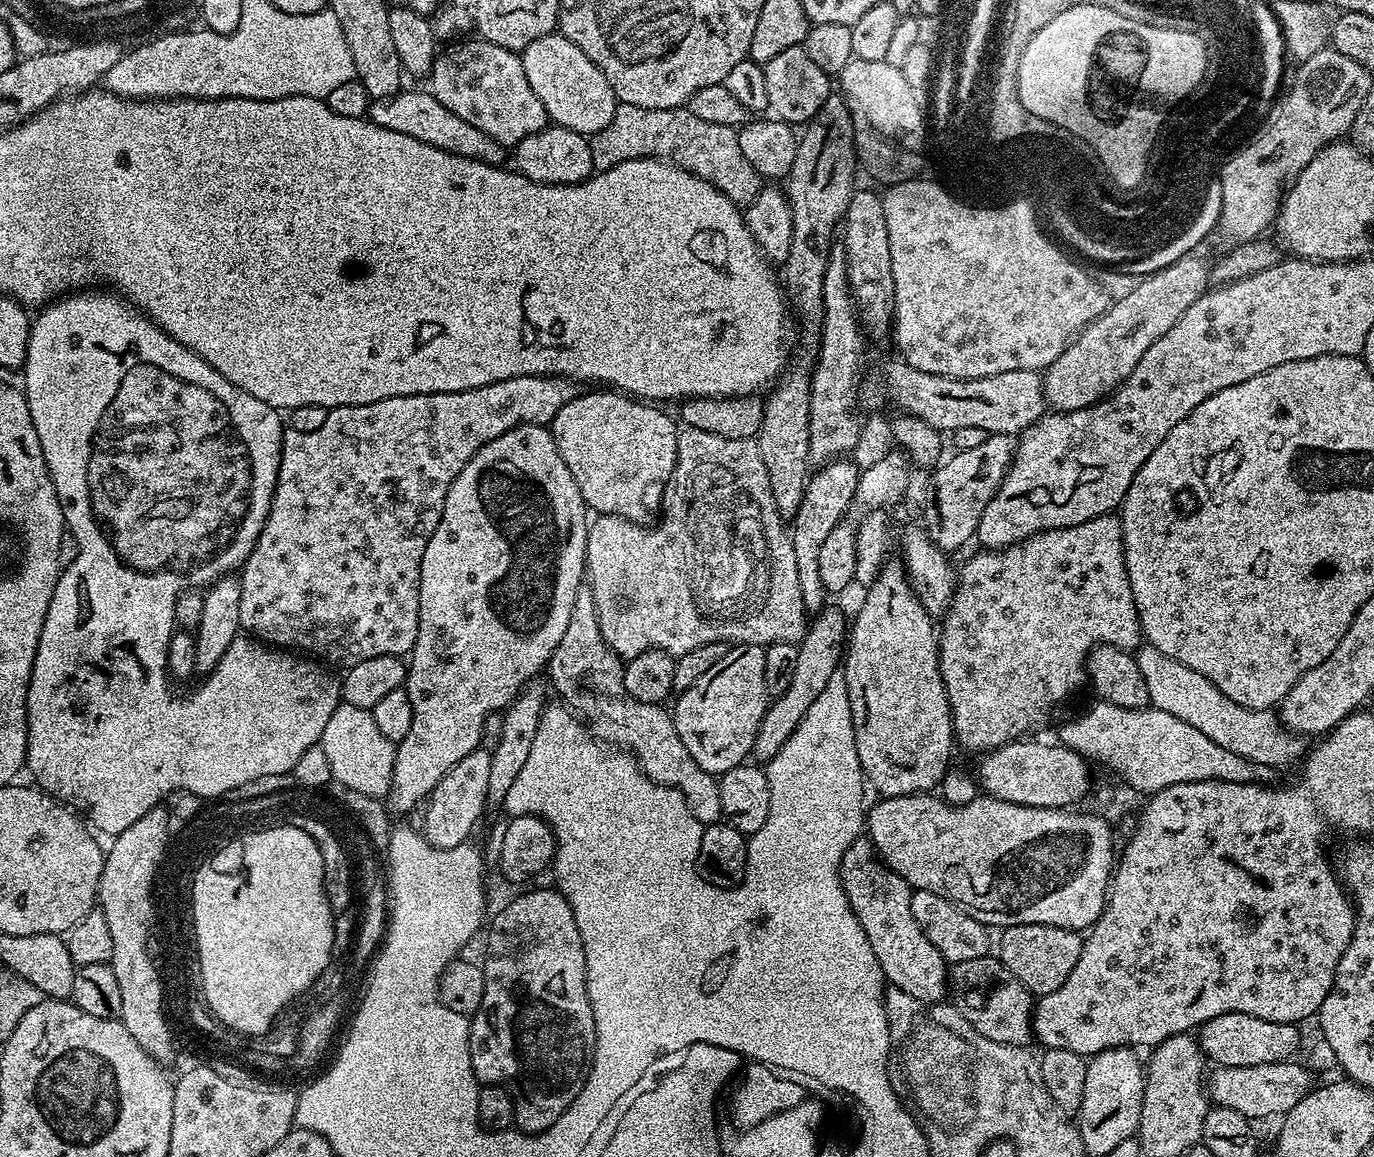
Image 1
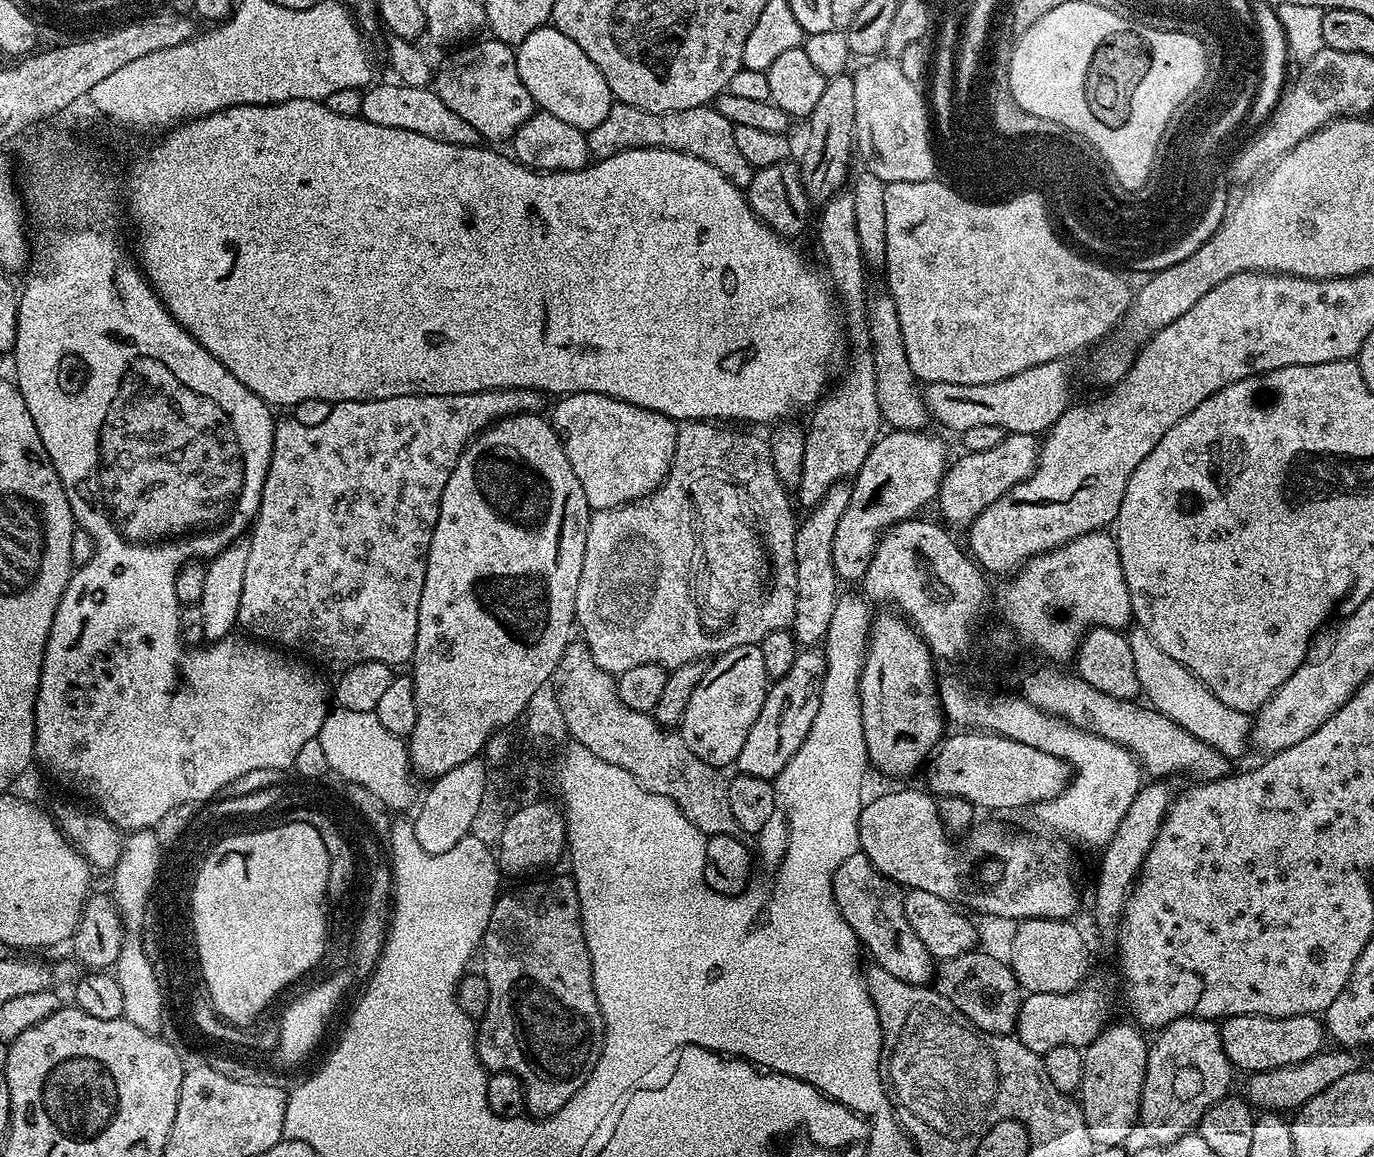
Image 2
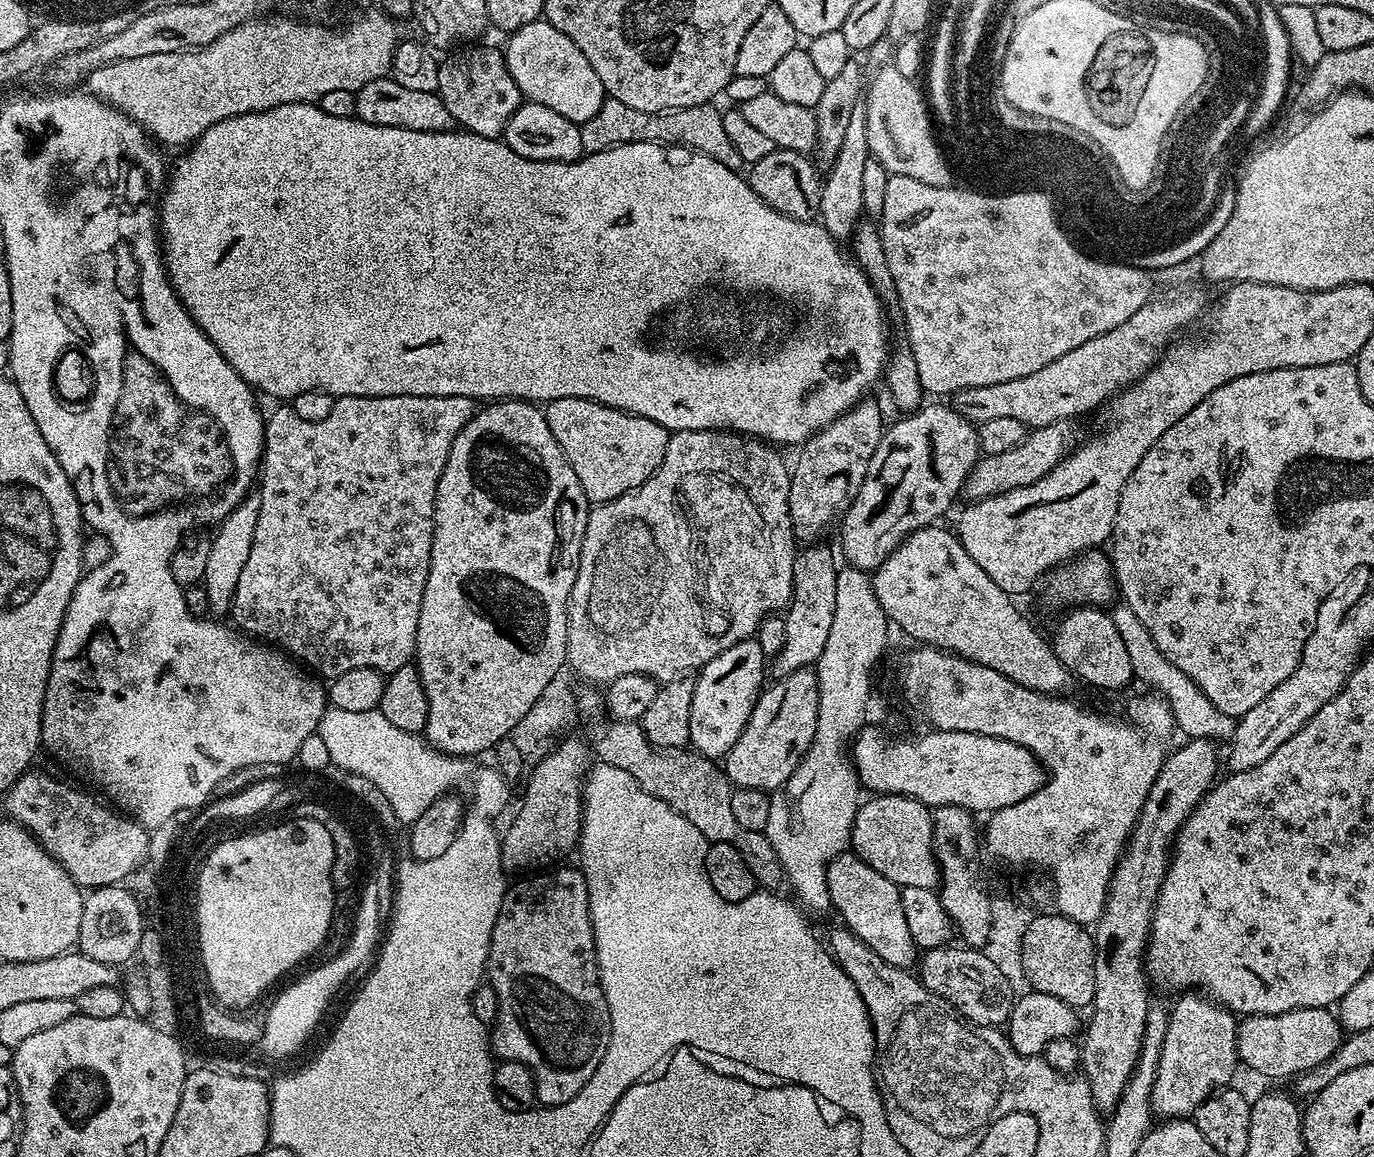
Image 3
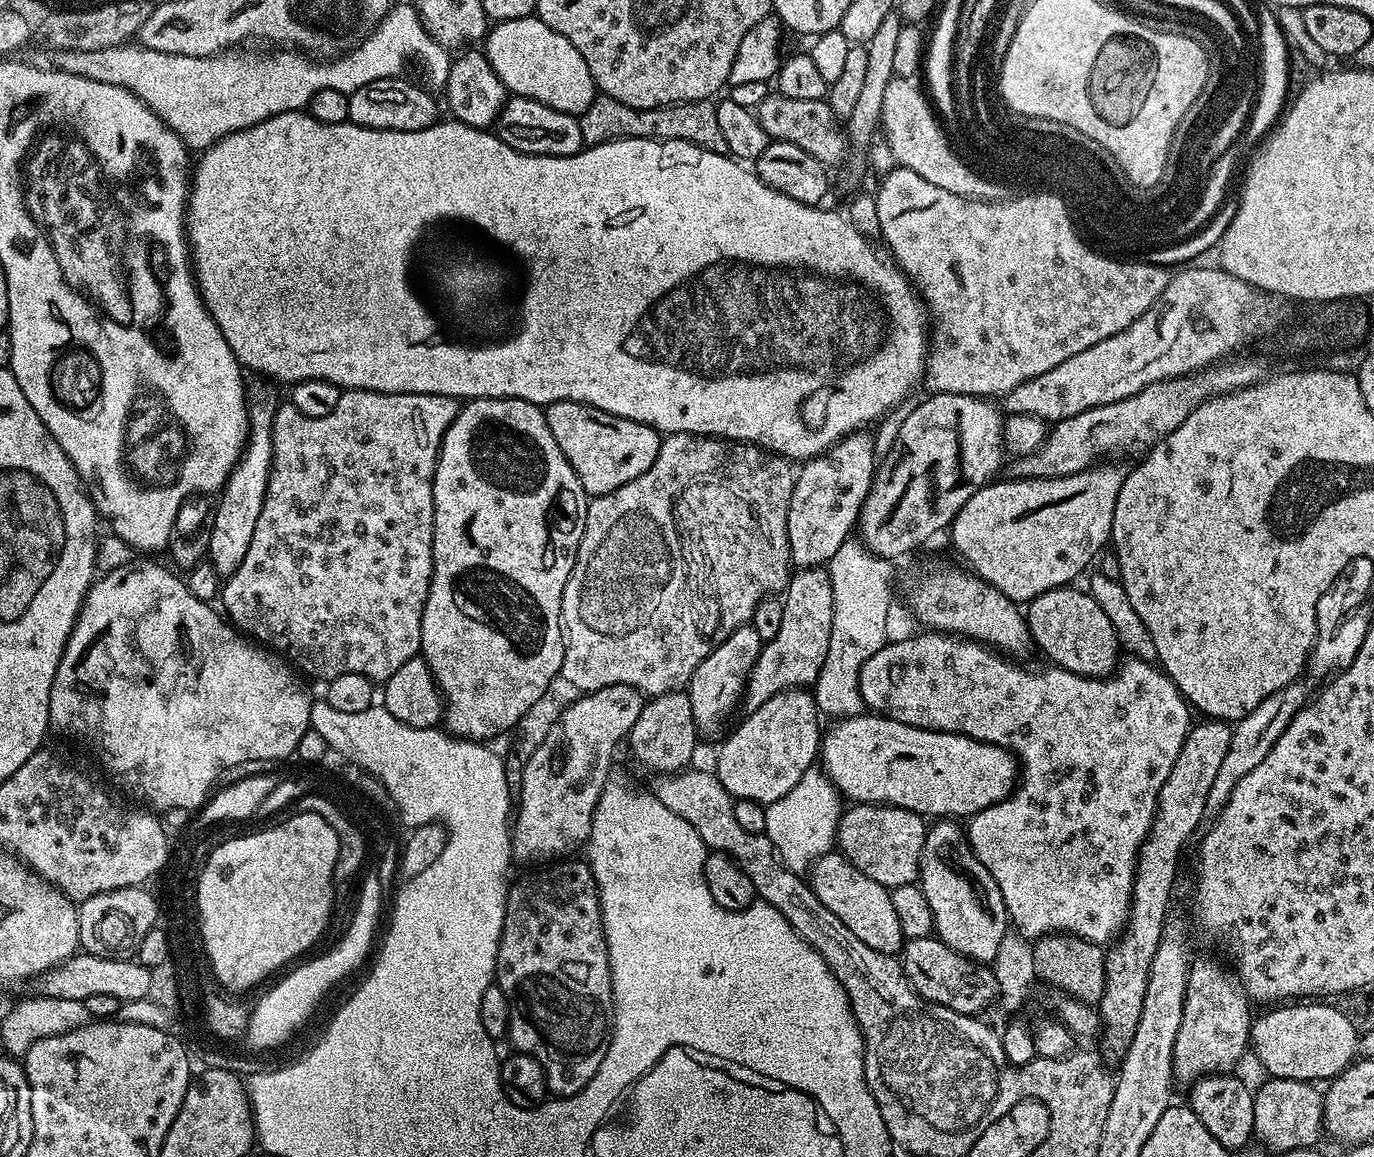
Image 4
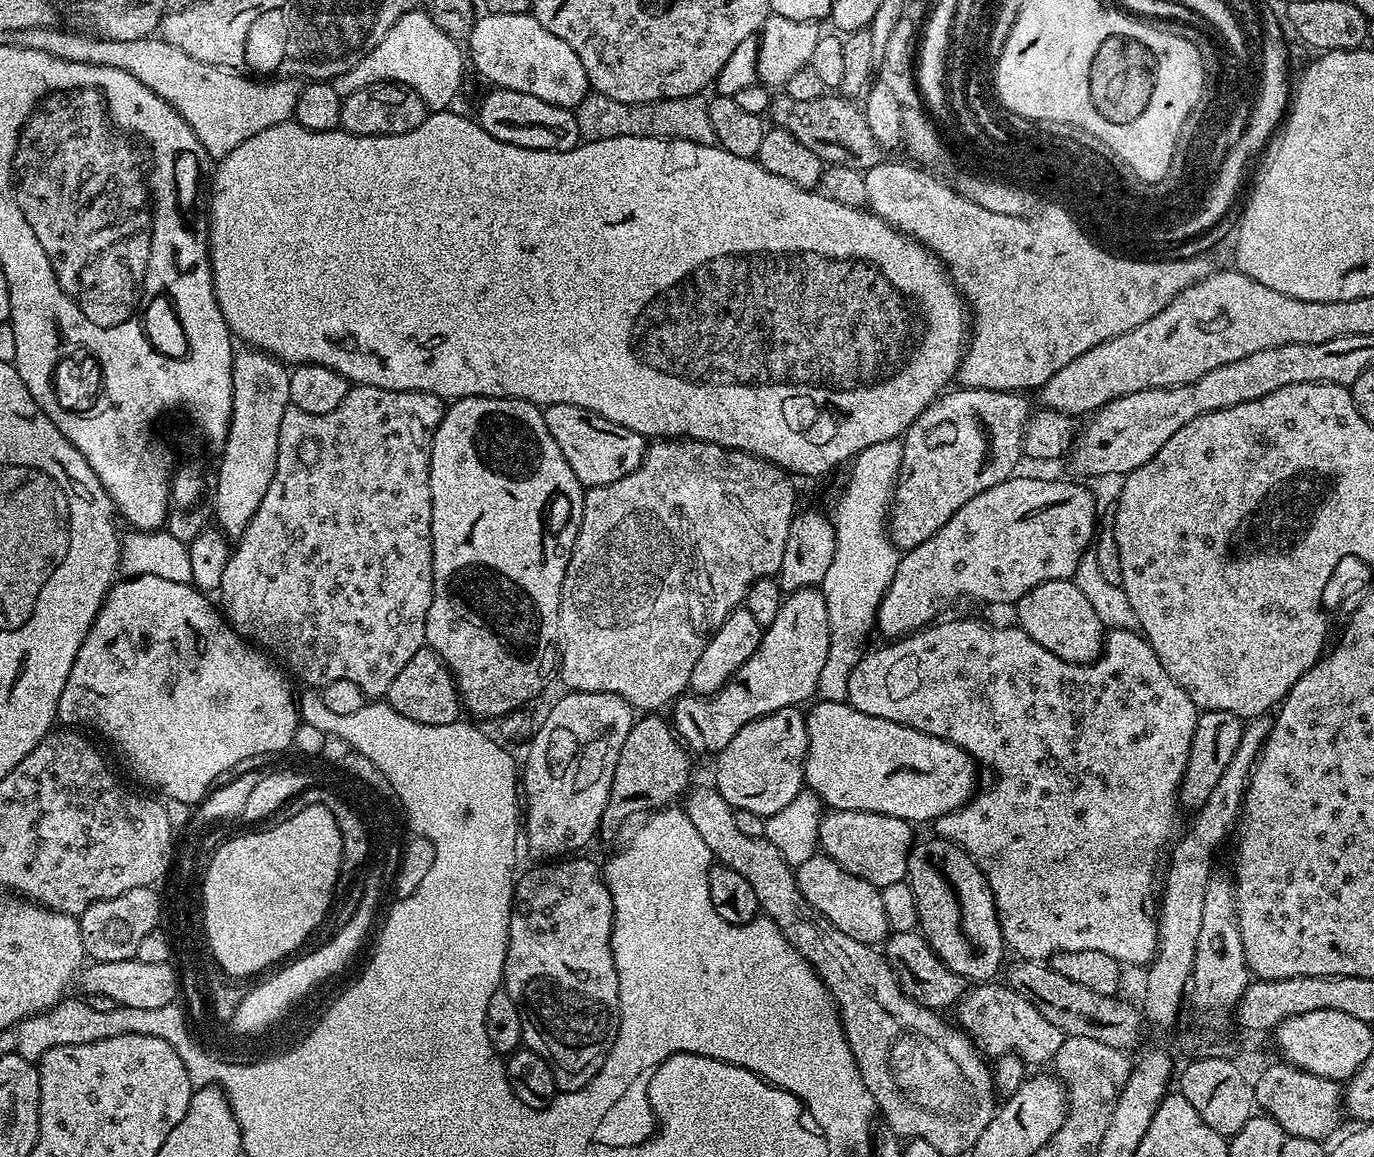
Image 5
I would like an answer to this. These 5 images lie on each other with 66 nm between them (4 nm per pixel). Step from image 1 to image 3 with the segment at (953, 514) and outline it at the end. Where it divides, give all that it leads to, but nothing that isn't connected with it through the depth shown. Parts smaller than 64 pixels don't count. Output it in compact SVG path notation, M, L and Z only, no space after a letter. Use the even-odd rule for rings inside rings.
M1061 422L1033 428L1030 434L1025 435L1021 444L1012 444L1001 452L990 453L989 456L988 453L981 455L966 478L963 495L969 496L967 499L975 502L985 500L987 496L1006 494L1015 488L1025 488L1038 482L1038 478L1050 474L1050 470L1054 470L1054 466L1058 466L1073 447L1072 426L1071 423Z

